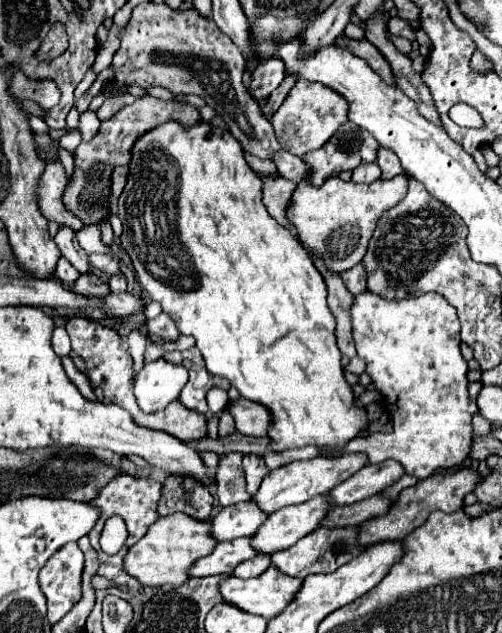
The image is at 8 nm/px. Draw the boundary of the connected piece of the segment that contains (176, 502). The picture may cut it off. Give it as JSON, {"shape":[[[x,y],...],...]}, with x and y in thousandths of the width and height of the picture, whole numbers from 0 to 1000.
{"shape":[[[337,754],[325,766],[317,814],[373,810],[396,823],[412,823],[424,801],[424,785],[412,769],[376,754]]]}

